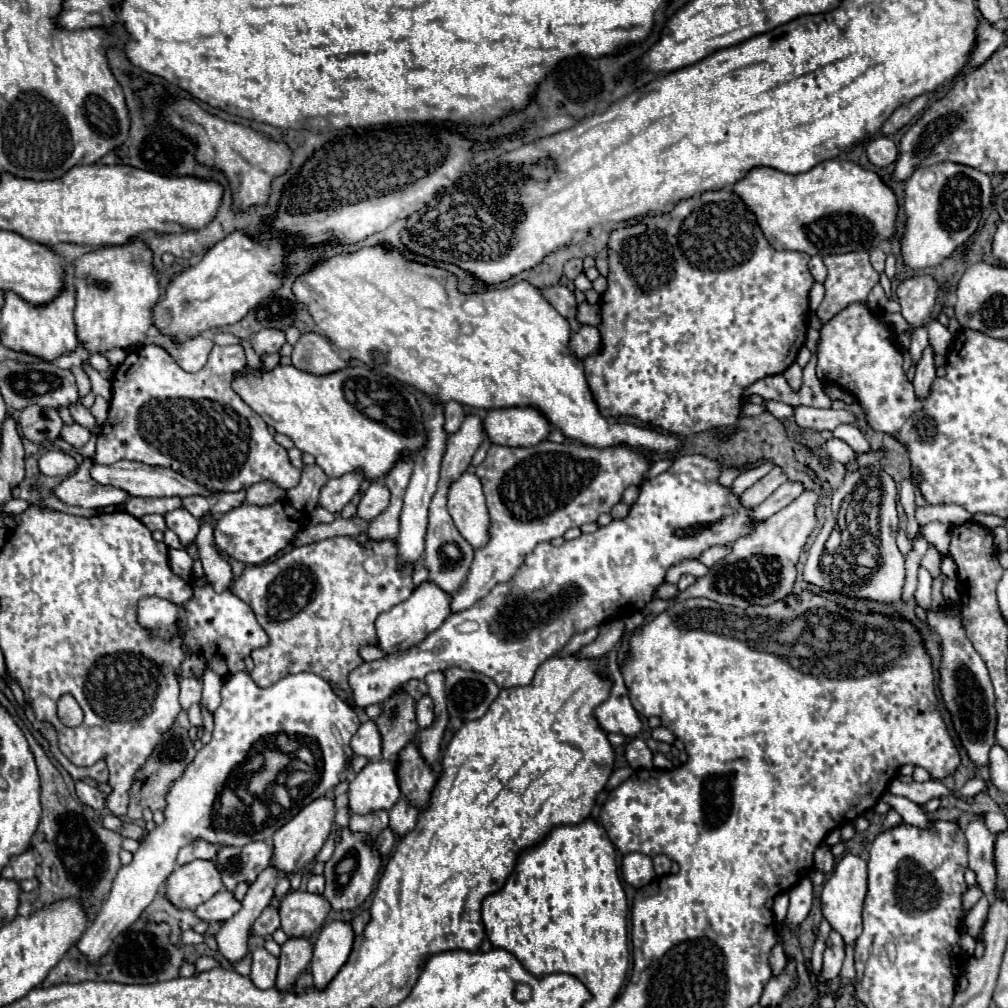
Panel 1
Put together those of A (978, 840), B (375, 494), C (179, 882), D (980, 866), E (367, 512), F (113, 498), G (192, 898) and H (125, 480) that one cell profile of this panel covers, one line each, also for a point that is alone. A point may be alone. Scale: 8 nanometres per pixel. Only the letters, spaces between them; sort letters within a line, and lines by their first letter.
A D
B E
C G
F
H

